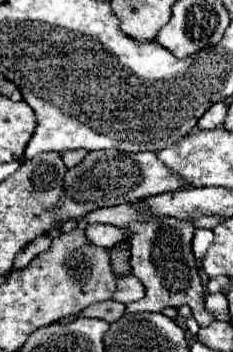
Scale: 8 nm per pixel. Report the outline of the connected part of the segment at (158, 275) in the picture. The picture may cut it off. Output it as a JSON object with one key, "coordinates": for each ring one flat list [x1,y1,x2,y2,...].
{"coordinates":[[157,216,145,222,129,222,127,230,131,232,131,268,145,286,145,298,125,304,125,312,161,312,167,306,177,308,187,304,199,326,209,326,215,318,203,308,203,286,191,250,193,222]]}

